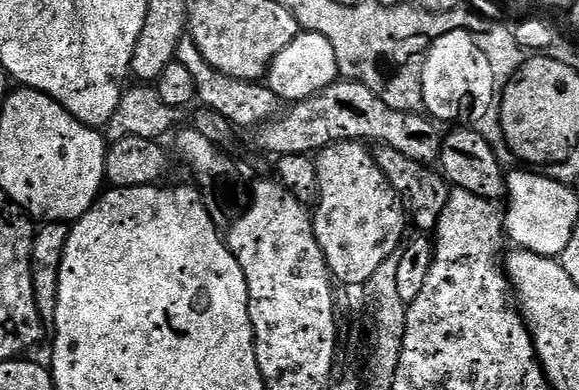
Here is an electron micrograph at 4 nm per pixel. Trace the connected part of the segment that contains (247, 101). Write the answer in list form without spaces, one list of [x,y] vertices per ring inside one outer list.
[[[186,35],[182,37],[177,48],[177,62],[187,69],[191,79],[195,81],[196,100],[206,109],[218,112],[223,119],[229,121],[237,129],[256,130],[258,127],[274,120],[278,116],[279,98],[269,90],[268,84],[250,83],[248,81],[234,81],[213,69],[207,59],[199,51],[193,38]]]

